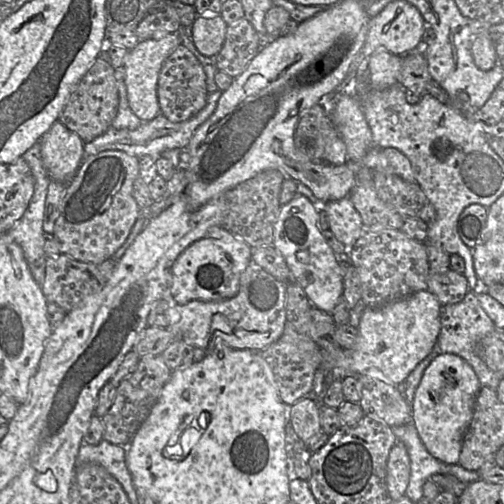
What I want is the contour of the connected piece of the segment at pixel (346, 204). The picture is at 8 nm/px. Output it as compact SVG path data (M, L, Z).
M349 197L325 203L329 229L338 241L351 247L362 231L362 219Z

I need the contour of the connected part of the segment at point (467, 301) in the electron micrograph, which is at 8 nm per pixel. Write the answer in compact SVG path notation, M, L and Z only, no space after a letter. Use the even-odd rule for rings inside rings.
M469 290L461 302L441 307L441 329L437 345L442 353L451 353L463 358L473 368L481 387L487 386L497 392L499 382L503 377L499 373L489 369L474 353L474 347L477 342L495 329L494 323L481 307L474 291Z

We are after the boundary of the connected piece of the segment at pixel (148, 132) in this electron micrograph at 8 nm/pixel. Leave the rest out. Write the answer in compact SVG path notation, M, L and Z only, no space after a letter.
M217 90L208 94L206 105L196 115L182 122L171 122L162 113L159 113L154 119L143 122L136 129L119 130L110 127L105 133L96 137L94 140L84 143L85 157L107 150L118 150L135 156L138 159L143 156L150 156L156 160L167 150L184 149L188 146L196 129L212 115L222 92L221 90Z

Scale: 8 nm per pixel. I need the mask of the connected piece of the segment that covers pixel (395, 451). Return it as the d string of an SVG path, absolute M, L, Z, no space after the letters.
M397 441L392 447L386 470L386 484L391 501L406 495L410 479L410 458L405 445Z

